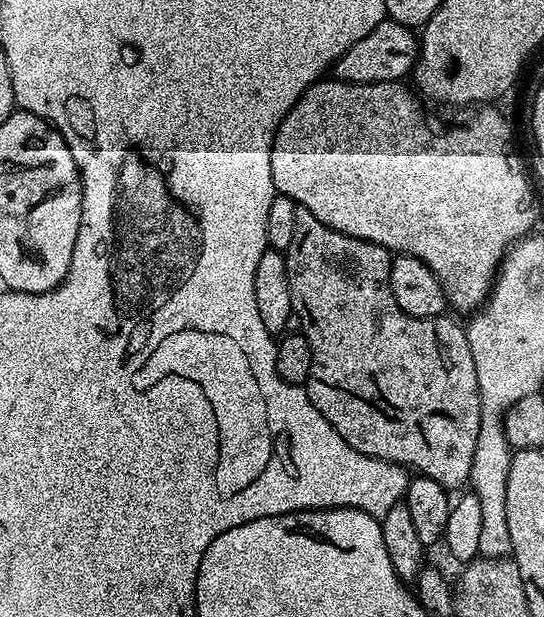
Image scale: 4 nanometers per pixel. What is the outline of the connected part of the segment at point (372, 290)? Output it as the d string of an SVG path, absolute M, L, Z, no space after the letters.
M298 208L295 211L295 239L291 239L291 247L285 253L287 263L287 283L291 287L291 303L296 320L301 320L299 325L300 332L304 333L305 338L311 343L311 371L307 388L311 403L359 451L368 457L390 461L393 465L403 465L414 474L435 479L443 488L450 491L463 485L469 485L471 467L475 459L475 447L479 439L481 430L481 396L479 395L479 379L475 379L475 359L471 359L471 347L469 346L469 334L457 321L452 321L449 315L439 317L416 317L407 315L395 303L395 295L391 295L391 263L394 254L389 250L379 247L370 241L364 241L351 235L343 235L315 219L311 211Z

